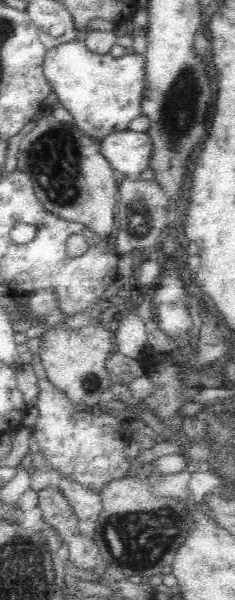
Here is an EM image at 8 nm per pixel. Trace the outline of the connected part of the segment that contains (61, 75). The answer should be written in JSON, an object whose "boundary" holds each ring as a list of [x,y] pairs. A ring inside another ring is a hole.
{"boundary":[[[70,41],[47,51],[43,69],[52,91],[71,113],[78,129],[102,141],[110,133],[126,130],[130,121],[143,113],[147,65],[145,53],[114,58],[93,53],[85,41]]]}

